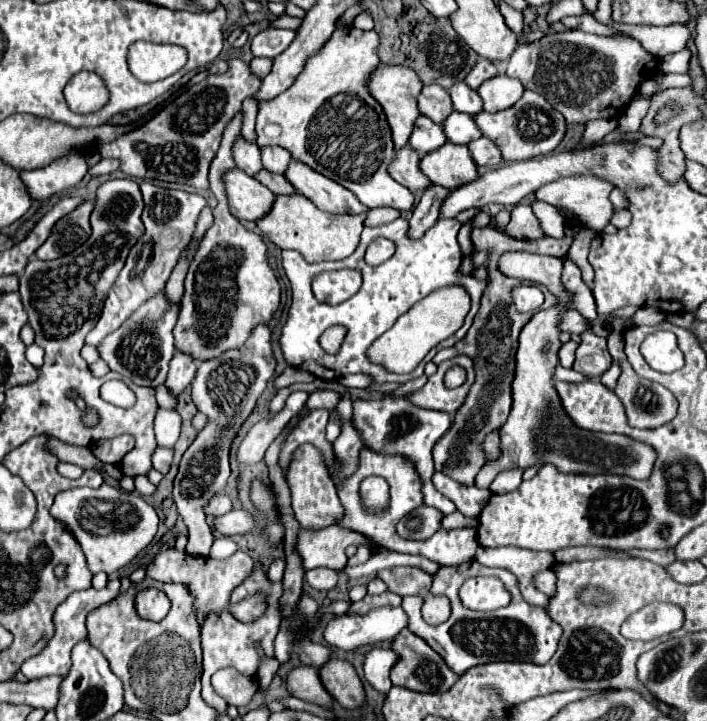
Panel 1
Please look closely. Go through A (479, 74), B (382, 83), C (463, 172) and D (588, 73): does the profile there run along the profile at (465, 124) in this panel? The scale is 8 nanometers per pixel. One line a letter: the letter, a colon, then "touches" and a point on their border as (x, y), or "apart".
A: apart
B: apart
C: touches (456, 143)
D: apart

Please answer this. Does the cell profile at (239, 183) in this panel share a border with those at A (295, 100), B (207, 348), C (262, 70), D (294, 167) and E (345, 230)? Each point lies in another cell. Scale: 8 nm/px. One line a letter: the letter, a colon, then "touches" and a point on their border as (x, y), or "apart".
A: apart
B: touches (226, 195)
C: apart
D: apart
E: touches (268, 211)

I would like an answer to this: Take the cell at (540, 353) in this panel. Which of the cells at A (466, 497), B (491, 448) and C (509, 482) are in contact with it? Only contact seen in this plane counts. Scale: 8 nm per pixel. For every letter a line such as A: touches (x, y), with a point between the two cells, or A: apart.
A: touches (481, 487)
B: touches (500, 449)
C: touches (503, 470)

